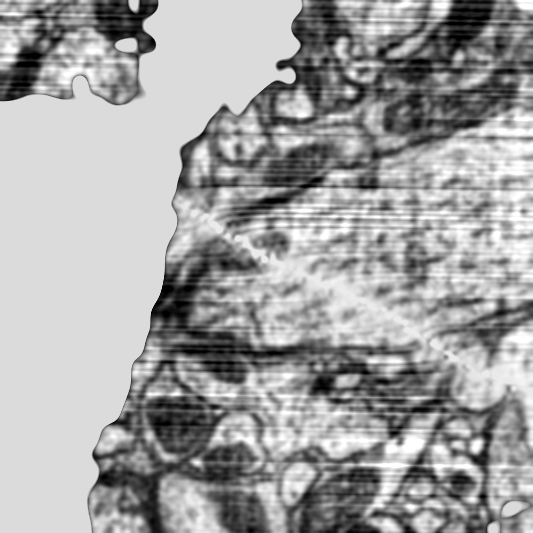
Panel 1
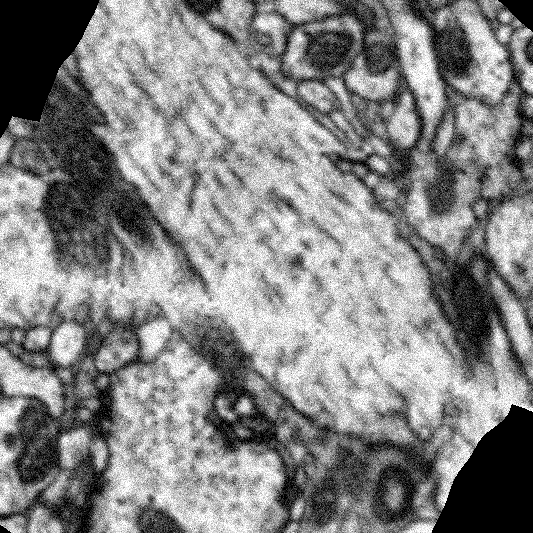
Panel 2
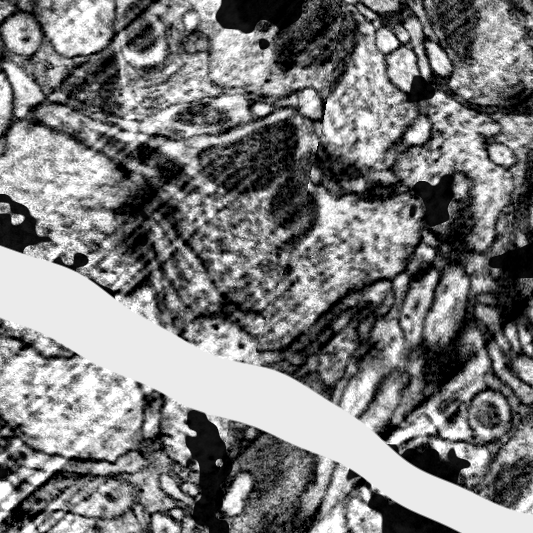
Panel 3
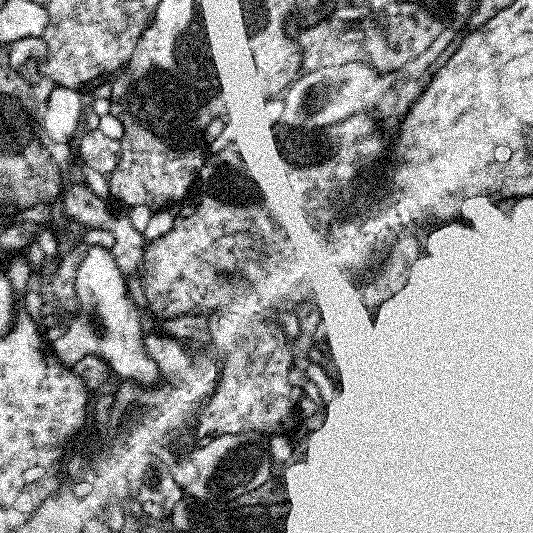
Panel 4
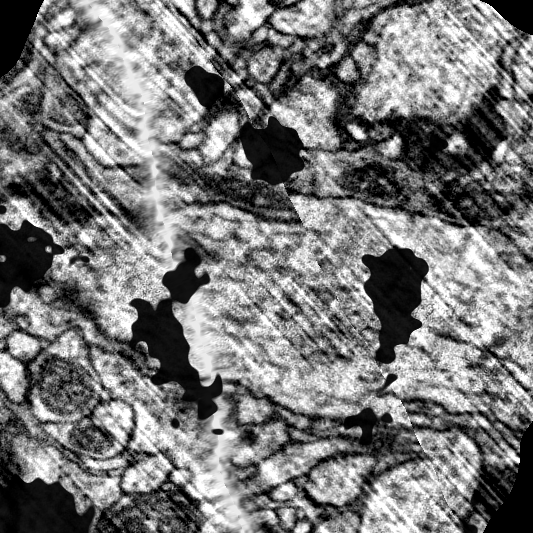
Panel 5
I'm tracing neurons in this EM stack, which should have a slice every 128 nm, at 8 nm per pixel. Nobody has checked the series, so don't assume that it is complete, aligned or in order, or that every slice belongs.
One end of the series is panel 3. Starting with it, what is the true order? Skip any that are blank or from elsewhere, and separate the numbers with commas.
3, 4, 1, 5, 2

